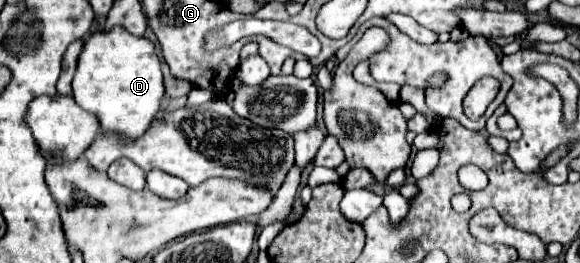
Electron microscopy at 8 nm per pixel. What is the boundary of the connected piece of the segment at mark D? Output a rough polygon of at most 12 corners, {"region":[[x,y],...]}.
{"region":[[84,39],[72,87],[104,131],[148,129],[164,97],[154,43]]}

